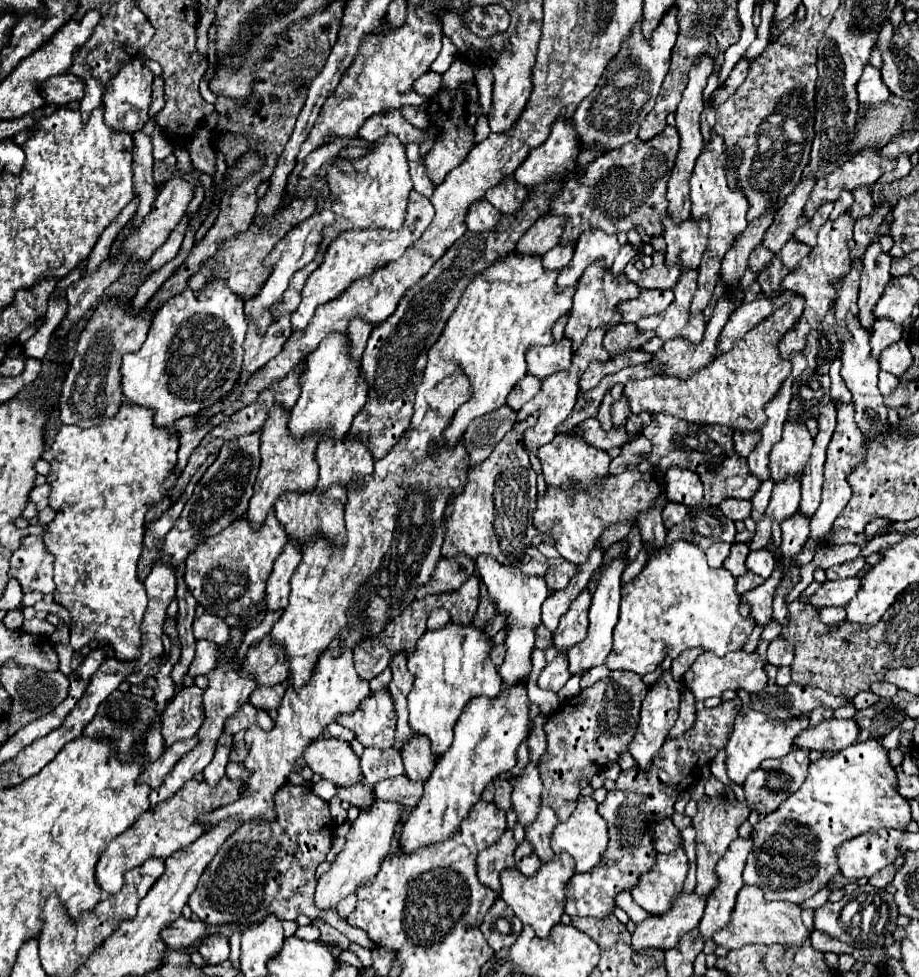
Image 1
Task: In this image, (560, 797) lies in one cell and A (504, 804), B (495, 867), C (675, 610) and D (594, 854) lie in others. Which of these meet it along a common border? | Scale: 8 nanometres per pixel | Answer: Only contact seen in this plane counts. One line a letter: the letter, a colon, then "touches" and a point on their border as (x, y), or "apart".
A: apart
B: apart
C: touches (628, 671)
D: touches (572, 811)

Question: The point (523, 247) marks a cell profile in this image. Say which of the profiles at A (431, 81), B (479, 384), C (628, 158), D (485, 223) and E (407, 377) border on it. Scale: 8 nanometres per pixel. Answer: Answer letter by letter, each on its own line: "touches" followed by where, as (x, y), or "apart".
A: apart
B: touches (525, 254)
C: touches (562, 225)
D: apart
E: touches (526, 231)

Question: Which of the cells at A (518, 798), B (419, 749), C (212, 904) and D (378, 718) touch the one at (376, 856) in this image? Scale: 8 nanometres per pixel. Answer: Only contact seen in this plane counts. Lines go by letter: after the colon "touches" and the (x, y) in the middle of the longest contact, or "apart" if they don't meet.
A: apart
B: apart
C: touches (315, 904)
D: apart

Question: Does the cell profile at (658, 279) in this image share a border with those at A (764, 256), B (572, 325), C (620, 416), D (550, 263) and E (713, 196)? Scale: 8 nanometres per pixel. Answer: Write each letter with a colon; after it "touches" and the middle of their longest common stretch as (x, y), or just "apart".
A: apart
B: touches (631, 280)
C: apart
D: apart
E: apart

